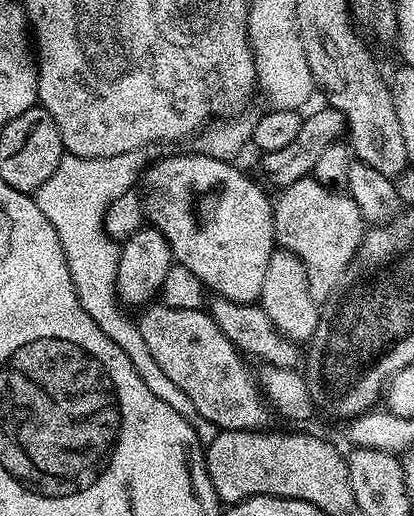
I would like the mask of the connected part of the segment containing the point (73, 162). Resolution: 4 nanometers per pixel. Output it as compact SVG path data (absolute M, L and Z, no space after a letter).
M138 150L103 158L81 158L68 152L64 153L55 172L35 192L33 199L59 236L68 271L71 272L72 284L83 310L99 325L99 330L123 350L151 394L158 396L168 407L174 408L175 412L192 422L202 445L208 446L219 433L217 426L199 414L187 397L179 392L179 388L171 384L171 378L164 375L162 368L155 363L154 356L148 351L136 323L123 314L124 309L117 301L121 249L105 232L105 214L108 206L118 196L136 187L147 164L147 158L143 155L144 153Z

